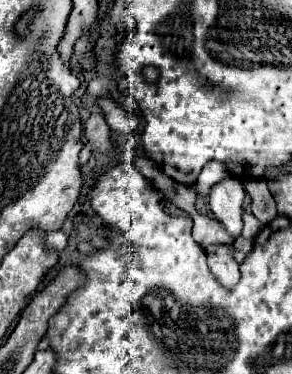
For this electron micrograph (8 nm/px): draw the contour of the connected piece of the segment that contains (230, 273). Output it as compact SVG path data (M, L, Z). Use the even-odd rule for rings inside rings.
M221 244L209 246L207 248L207 262L209 262L211 272L219 280L219 284L231 288L239 282L241 272L239 272L239 264L233 258L231 246L221 246Z

